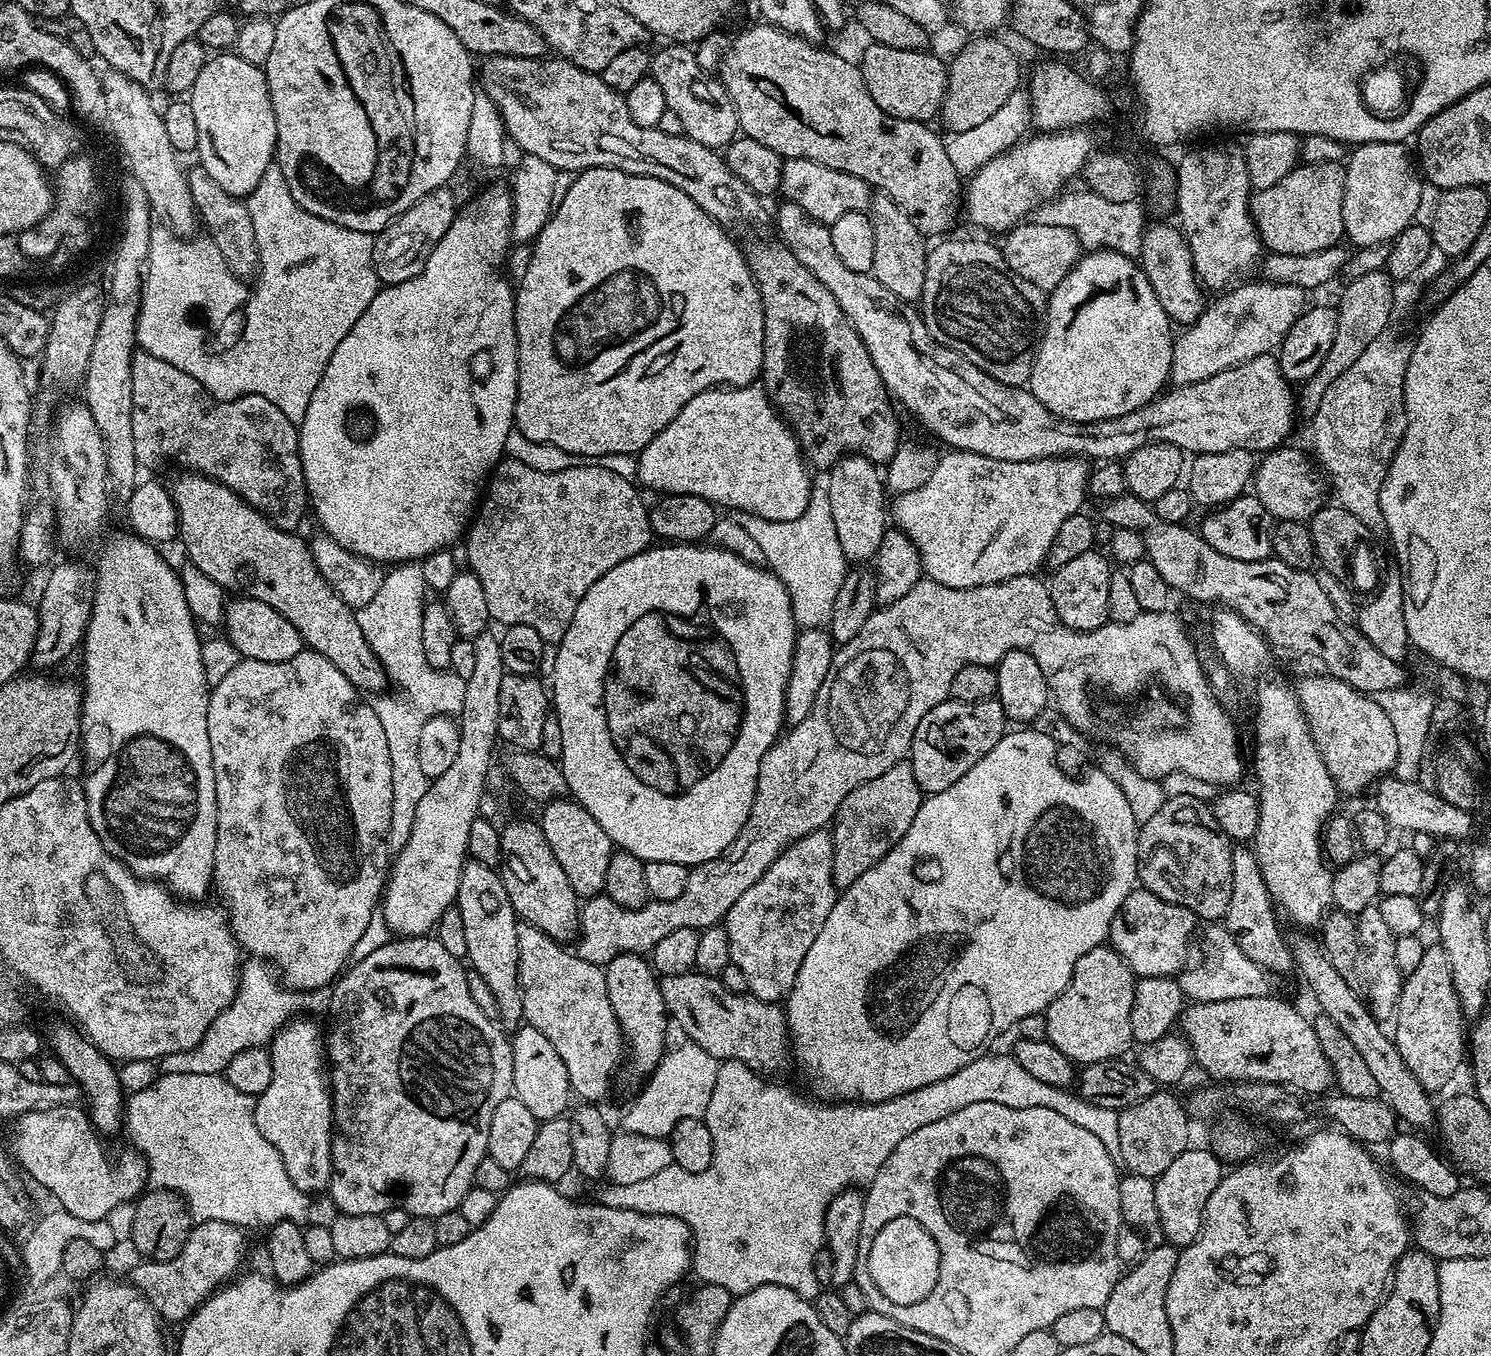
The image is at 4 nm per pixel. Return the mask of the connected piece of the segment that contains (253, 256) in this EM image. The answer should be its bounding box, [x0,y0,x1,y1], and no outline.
[187,167,259,278]

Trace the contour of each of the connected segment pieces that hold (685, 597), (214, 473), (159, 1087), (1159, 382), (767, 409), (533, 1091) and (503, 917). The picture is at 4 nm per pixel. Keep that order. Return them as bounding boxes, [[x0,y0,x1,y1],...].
[[550,542,798,866],[132,350,309,532],[124,1074,309,1226],[1030,250,1174,424],[636,386,814,520],[511,1023,573,1122],[455,859,524,1026]]

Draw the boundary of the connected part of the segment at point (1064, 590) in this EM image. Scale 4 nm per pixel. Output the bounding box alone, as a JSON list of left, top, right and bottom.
[1047,550,1114,632]

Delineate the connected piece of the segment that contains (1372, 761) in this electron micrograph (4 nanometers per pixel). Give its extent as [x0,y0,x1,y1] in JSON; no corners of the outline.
[1294,675,1397,796]

